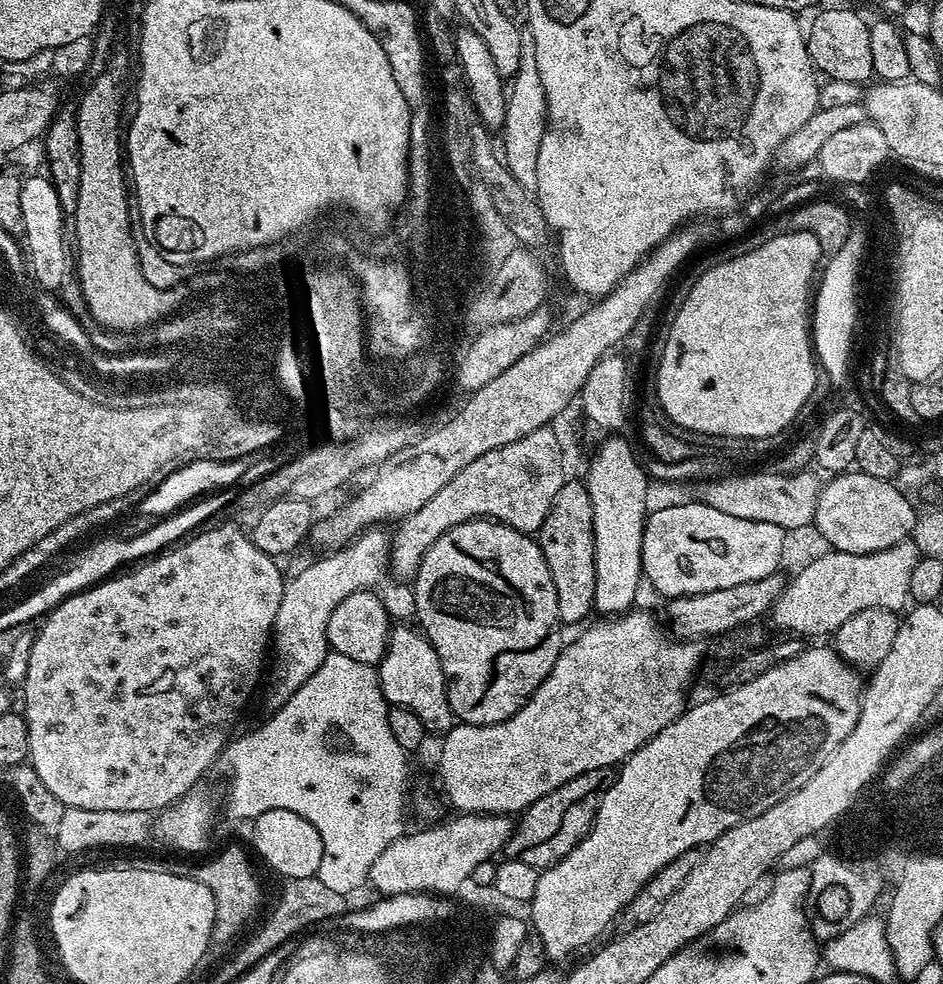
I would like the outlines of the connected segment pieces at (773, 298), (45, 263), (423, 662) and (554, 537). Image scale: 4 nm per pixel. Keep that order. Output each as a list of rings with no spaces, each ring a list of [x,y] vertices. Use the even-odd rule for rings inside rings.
[[[792,232],[772,238],[758,250],[750,250],[750,254],[744,254],[738,258],[730,258],[720,265],[702,273],[690,292],[682,302],[681,308],[671,317],[672,325],[664,336],[665,349],[662,352],[660,364],[654,369],[656,379],[657,398],[662,410],[678,426],[686,431],[699,433],[707,438],[720,435],[736,435],[738,438],[764,438],[768,435],[778,435],[785,431],[784,427],[799,414],[804,408],[804,403],[812,396],[816,388],[816,372],[818,376],[818,361],[814,355],[814,345],[810,335],[810,293],[814,288],[814,277],[821,263],[822,253],[818,238],[809,232]]]
[[[28,174],[23,177],[22,186],[22,222],[24,223],[23,247],[26,249],[26,263],[31,275],[40,287],[47,290],[57,290],[64,284],[68,276],[68,252],[70,256],[70,240],[64,237],[64,223],[66,217],[62,206],[58,202],[58,194],[54,190],[52,181],[44,174]]]
[[[396,626],[389,631],[388,645],[378,665],[380,689],[391,707],[414,710],[414,714],[422,718],[425,733],[449,732],[454,717],[448,701],[446,678],[442,674],[442,662],[423,631],[408,627],[412,626]]]
[[[565,479],[562,490],[558,490],[558,494],[550,506],[550,514],[546,514],[546,522],[542,522],[538,533],[538,543],[546,558],[550,578],[554,578],[554,590],[557,594],[561,625],[568,626],[568,624],[580,623],[583,625],[589,619],[587,616],[593,615],[594,612],[593,598],[594,586],[596,585],[596,575],[594,574],[594,506],[590,506],[588,485],[583,479]]]

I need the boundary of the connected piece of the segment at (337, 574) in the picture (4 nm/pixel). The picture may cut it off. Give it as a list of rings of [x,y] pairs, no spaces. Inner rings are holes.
[[[373,526],[361,532],[356,539],[349,540],[343,548],[321,555],[324,556],[321,560],[306,565],[297,576],[289,575],[285,579],[282,603],[278,605],[270,641],[272,681],[268,684],[269,709],[281,708],[294,690],[298,690],[298,686],[302,686],[302,682],[306,682],[306,678],[310,678],[310,674],[314,674],[314,670],[318,670],[328,657],[330,649],[326,626],[330,622],[330,614],[334,614],[334,606],[338,606],[342,598],[371,590],[379,595],[393,621],[408,622],[415,617],[412,584],[394,579],[388,562],[390,536],[384,530]]]

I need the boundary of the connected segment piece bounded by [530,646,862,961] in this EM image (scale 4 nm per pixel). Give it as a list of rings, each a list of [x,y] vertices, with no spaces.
[[[805,647],[796,656],[766,670],[754,681],[747,682],[746,685],[738,685],[720,694],[724,696],[712,696],[709,700],[694,705],[693,708],[691,705],[677,720],[670,722],[670,726],[666,726],[666,730],[662,730],[657,736],[650,738],[650,742],[646,742],[633,756],[628,757],[619,765],[620,773],[617,776],[615,773],[614,779],[609,783],[603,796],[600,797],[600,804],[596,807],[595,816],[592,817],[592,826],[584,839],[578,841],[574,850],[567,852],[557,864],[553,864],[551,868],[543,869],[538,878],[538,890],[534,890],[534,898],[530,901],[530,909],[532,908],[530,924],[540,945],[544,947],[545,957],[549,961],[564,960],[571,952],[576,952],[579,948],[586,947],[587,944],[595,945],[601,939],[599,936],[611,924],[614,924],[624,907],[638,894],[638,890],[642,890],[642,886],[646,886],[646,882],[650,882],[650,878],[658,875],[667,864],[687,857],[687,852],[695,844],[701,844],[701,846],[711,844],[727,828],[732,828],[735,824],[741,824],[743,820],[749,820],[762,814],[762,810],[770,810],[770,806],[774,806],[774,802],[786,798],[786,794],[798,790],[810,778],[814,778],[814,774],[820,769],[822,762],[826,762],[826,758],[830,758],[830,754],[834,754],[834,750],[838,750],[838,746],[847,738],[850,730],[854,730],[854,722],[858,720],[860,713],[861,673],[852,665],[847,664],[840,657],[839,651],[829,648]]]

